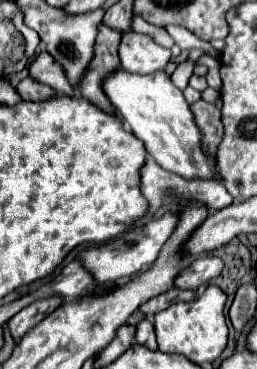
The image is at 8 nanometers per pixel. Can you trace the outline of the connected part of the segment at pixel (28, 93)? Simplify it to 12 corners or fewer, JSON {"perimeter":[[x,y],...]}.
{"perimeter":[[23,78],[17,92],[23,100],[45,100],[53,96],[49,86]]}

